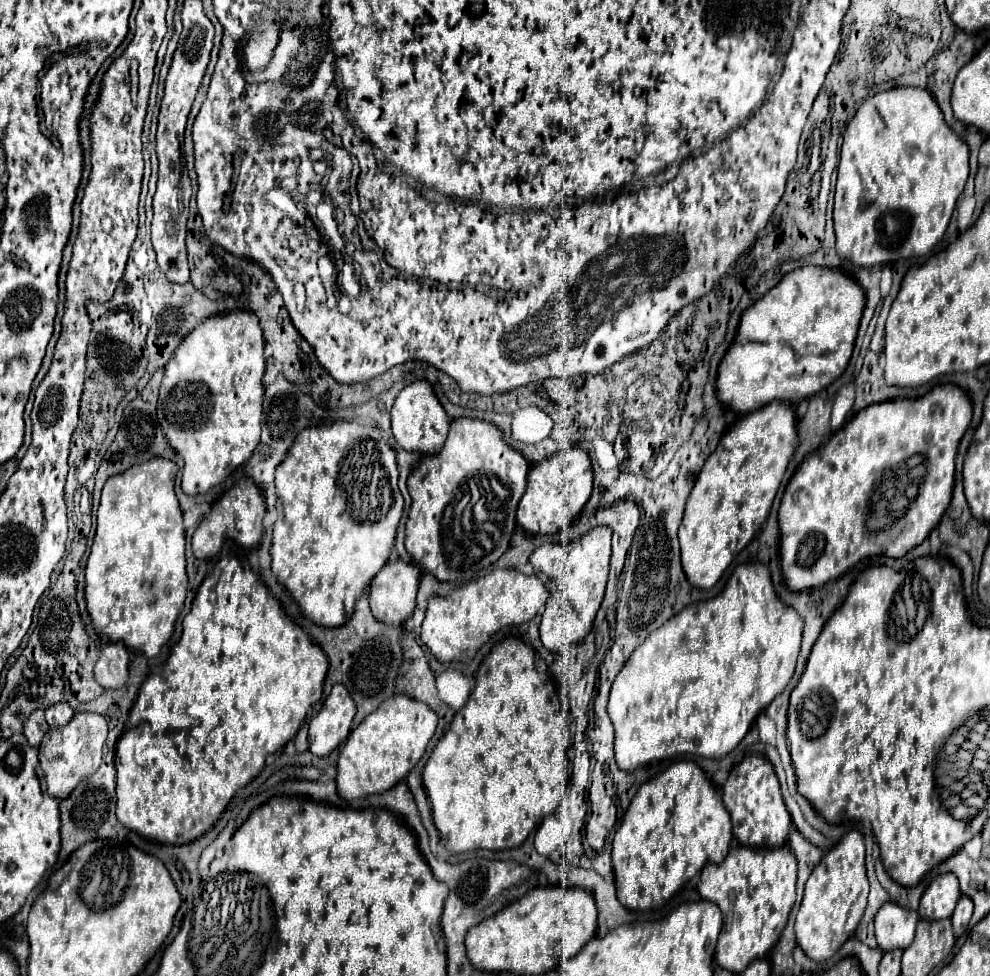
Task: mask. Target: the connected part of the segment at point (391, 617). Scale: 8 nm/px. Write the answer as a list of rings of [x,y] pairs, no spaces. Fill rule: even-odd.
[[[390,561],[370,585],[370,611],[384,625],[402,625],[416,607],[416,591],[420,583],[420,567],[416,563]]]

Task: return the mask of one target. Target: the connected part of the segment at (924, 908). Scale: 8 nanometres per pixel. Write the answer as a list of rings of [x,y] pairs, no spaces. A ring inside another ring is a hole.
[[[940,875],[936,877],[928,889],[924,891],[918,907],[918,915],[928,921],[948,919],[956,907],[956,901],[962,897],[960,887],[954,875]]]

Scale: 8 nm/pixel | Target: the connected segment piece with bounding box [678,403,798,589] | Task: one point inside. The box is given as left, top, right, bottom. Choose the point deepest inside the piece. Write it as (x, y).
(733, 494)

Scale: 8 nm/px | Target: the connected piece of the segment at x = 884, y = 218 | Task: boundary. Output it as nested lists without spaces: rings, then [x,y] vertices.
[[[894,87],[876,93],[858,109],[844,133],[834,197],[836,249],[842,259],[858,267],[894,263],[904,257],[922,257],[946,233],[956,199],[968,181],[968,145],[944,123],[938,103],[926,89]]]

